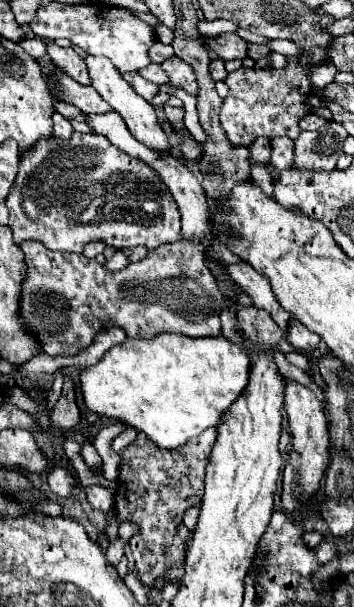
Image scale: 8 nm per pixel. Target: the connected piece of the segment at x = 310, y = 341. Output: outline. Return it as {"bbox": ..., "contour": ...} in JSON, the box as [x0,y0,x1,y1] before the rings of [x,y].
{"bbox":[286,319,320,353],"contour":[[[292,319],[290,321],[290,329],[286,333],[286,339],[290,341],[290,345],[296,349],[296,351],[302,351],[302,353],[310,353],[318,347],[320,343],[320,337],[312,331],[308,331],[300,321]]]}

